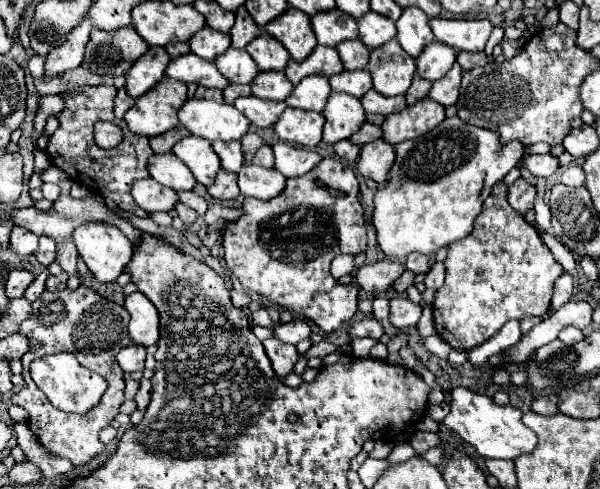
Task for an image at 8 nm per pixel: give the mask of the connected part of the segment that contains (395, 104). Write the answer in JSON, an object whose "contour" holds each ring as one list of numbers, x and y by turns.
{"contour":[[369,90,363,98,361,98,361,104,365,108,365,112,375,112,375,114,393,114,393,112,401,112,407,102,405,102,405,96,383,96,375,90]]}

